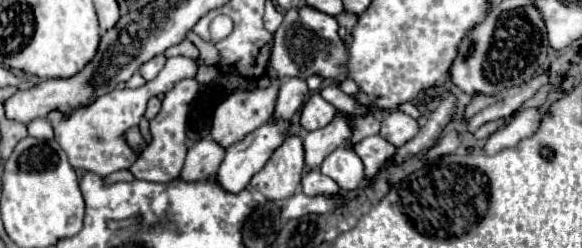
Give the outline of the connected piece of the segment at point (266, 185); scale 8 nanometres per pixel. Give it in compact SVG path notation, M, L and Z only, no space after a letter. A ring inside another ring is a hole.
M288 136L284 144L270 156L266 166L256 172L250 186L268 200L290 198L304 174L304 146L298 136Z

